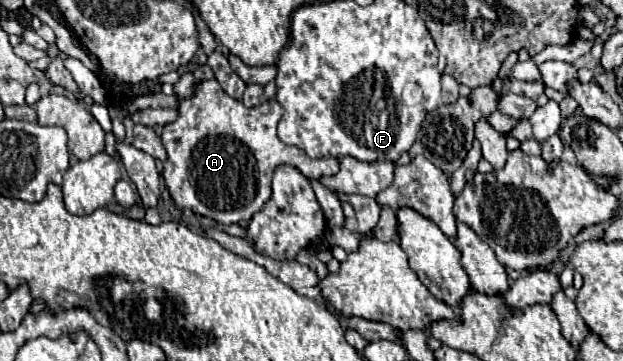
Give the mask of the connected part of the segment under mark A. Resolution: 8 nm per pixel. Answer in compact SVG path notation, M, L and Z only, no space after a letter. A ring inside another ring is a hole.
M214 78L200 82L194 98L180 102L178 118L172 124L166 124L160 134L160 140L168 154L168 158L164 160L162 176L174 204L180 210L192 210L194 214L208 216L220 224L236 224L242 220L248 222L252 214L258 212L272 194L270 180L274 166L292 164L310 180L320 176L332 176L338 172L338 158L310 158L304 150L284 144L276 134L280 118L282 106L276 100L268 100L256 108L246 108L242 102L230 98Z

